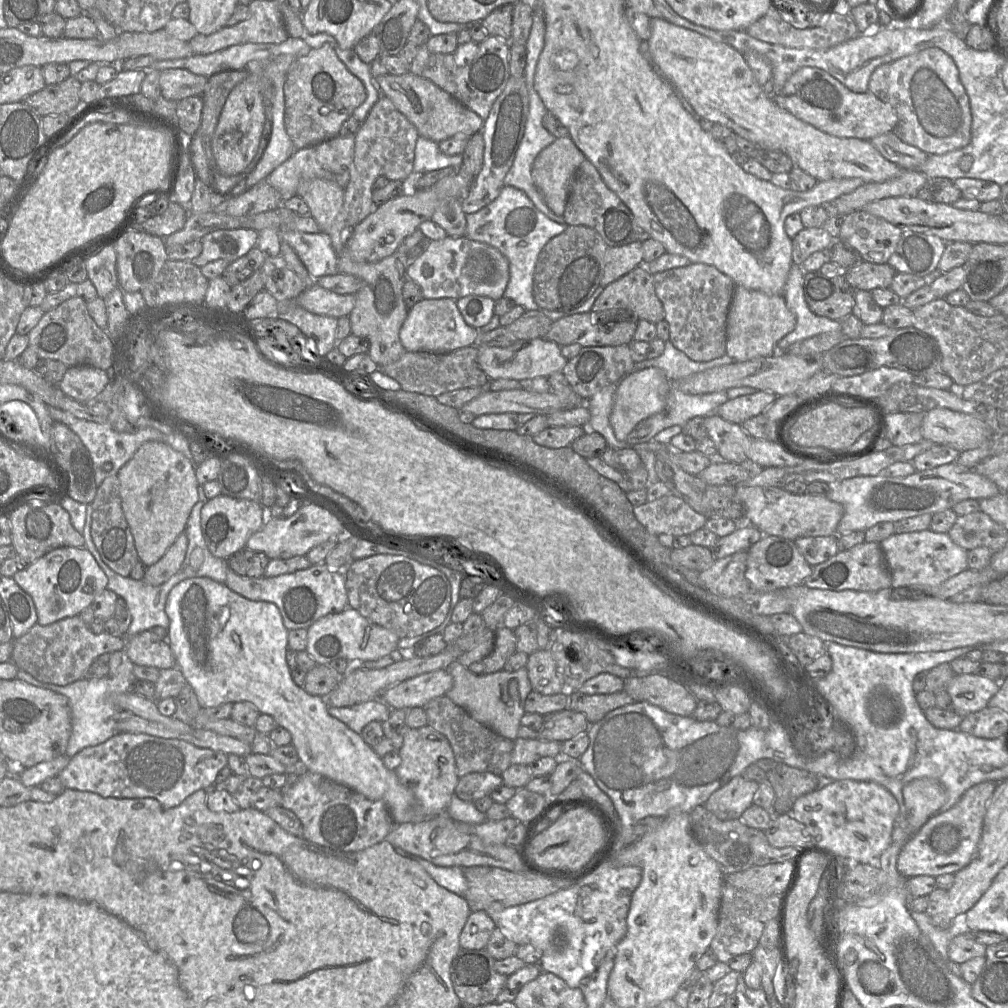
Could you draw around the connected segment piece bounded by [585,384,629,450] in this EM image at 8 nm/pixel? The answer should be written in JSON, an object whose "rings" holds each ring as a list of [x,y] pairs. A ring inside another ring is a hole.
{"rings":[[[616,384],[606,386],[585,401],[585,403],[590,412],[588,429],[602,435],[608,447],[619,450],[628,448],[629,444],[616,438],[610,423],[610,414],[614,404],[616,389]]]}

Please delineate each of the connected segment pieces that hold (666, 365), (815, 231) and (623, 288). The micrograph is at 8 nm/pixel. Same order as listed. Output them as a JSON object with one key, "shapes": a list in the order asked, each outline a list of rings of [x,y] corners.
{"shapes":[[[[666,341],[665,349],[661,356],[656,359],[646,359],[642,362],[635,363],[633,371],[650,367],[659,368],[665,373],[668,380],[675,382],[689,375],[733,362],[736,361],[727,354],[706,362],[693,361],[683,352],[676,349],[670,341]]],[[[804,228],[792,239],[792,261],[794,265],[802,263],[814,252],[830,248],[835,239],[823,228]]],[[[644,265],[607,285],[591,310],[597,313],[612,308],[626,309],[637,319],[654,324],[664,320],[664,308],[655,293],[653,275]]]]}

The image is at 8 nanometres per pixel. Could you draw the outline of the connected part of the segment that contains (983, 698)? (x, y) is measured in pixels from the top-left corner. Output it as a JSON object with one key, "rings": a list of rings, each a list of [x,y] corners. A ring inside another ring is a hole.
{"rings":[[[977,674],[954,675],[946,692],[954,711],[964,717],[987,707],[988,701],[999,690],[999,682]]]}

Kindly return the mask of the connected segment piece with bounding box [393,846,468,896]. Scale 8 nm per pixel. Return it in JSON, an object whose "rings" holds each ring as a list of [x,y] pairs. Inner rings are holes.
{"rings":[[[393,846],[394,851],[400,856],[412,859],[418,862],[424,870],[435,880],[435,882],[446,888],[447,890],[459,895],[464,896],[468,884],[464,876],[463,869],[459,866],[441,867],[433,863],[411,854],[400,847]]]}

